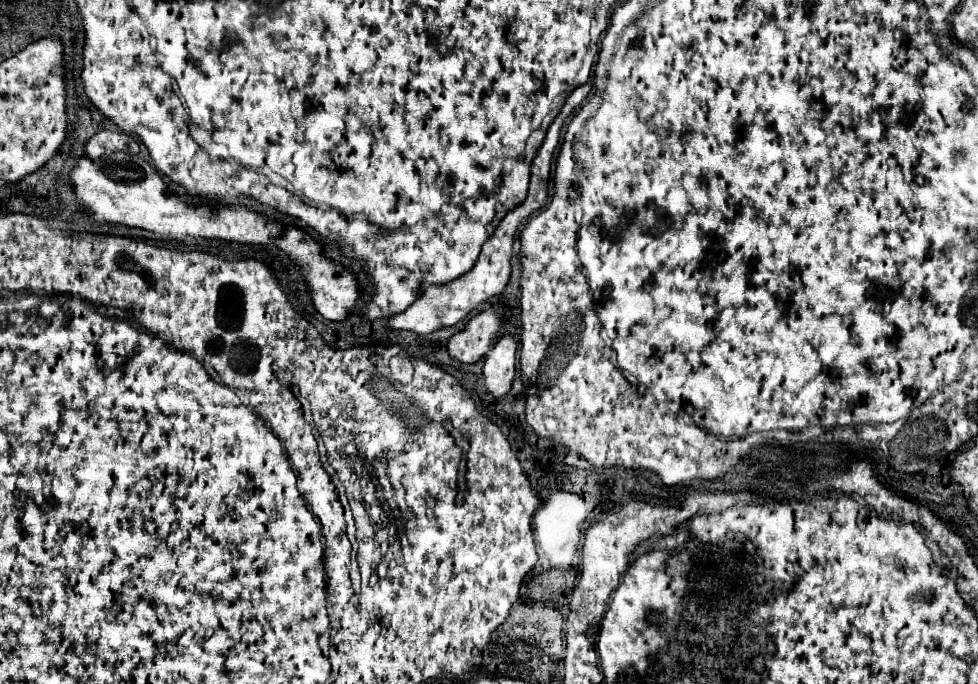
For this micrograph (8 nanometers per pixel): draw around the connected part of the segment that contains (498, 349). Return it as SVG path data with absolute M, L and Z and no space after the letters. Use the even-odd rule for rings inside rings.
M504 334L486 354L482 372L490 394L498 398L510 392L516 374L516 340L510 334Z

